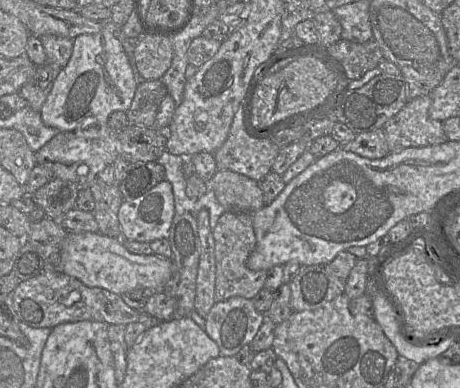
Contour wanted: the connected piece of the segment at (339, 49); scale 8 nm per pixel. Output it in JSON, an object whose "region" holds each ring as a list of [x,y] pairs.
{"region":[[[374,38],[363,44],[340,39],[327,48],[342,63],[350,80],[360,79],[366,72],[376,68],[383,58]]]}

